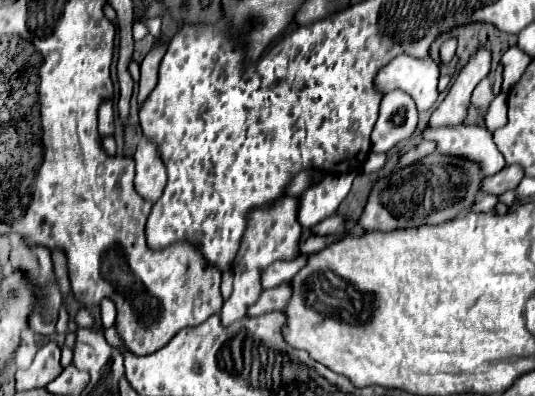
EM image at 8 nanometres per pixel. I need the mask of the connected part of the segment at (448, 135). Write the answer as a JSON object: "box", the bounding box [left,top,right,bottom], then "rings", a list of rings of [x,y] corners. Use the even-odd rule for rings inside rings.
{"box":[422,127,506,177],"rings":[[[426,127],[422,131],[422,137],[436,141],[436,151],[442,155],[474,159],[476,163],[482,163],[486,177],[496,175],[506,165],[502,153],[492,141],[492,135],[484,127]]]}

